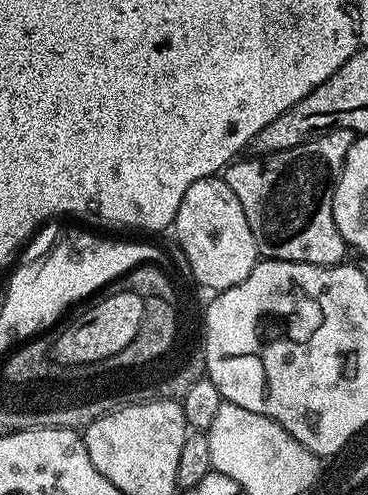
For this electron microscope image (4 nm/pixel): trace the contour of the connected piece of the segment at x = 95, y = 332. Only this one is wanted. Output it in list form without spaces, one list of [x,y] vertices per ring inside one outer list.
[[[123,289],[120,293],[109,292],[108,297],[101,296],[101,301],[93,300],[88,310],[81,317],[76,317],[51,342],[55,364],[61,367],[71,367],[93,364],[117,355],[138,335],[138,327],[142,323],[144,298]]]

